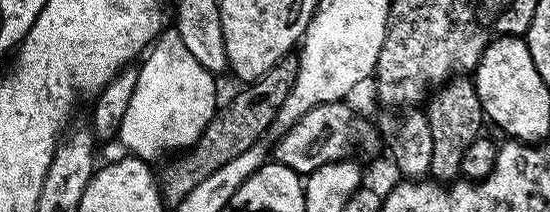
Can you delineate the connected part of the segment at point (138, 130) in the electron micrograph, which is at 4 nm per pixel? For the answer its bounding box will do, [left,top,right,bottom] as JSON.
[118,27,219,161]

